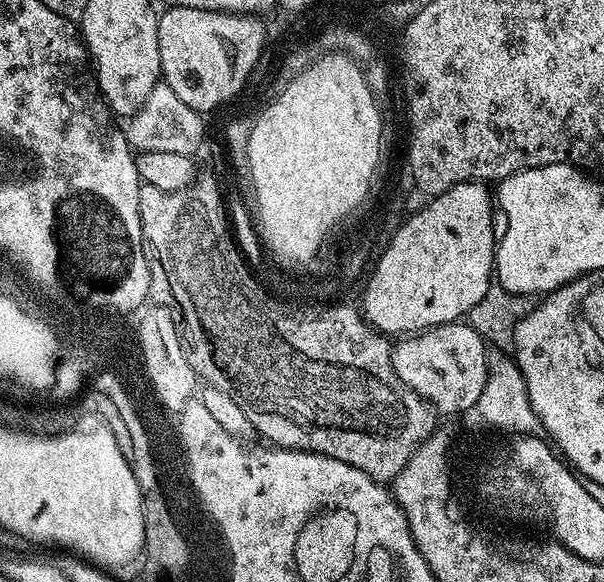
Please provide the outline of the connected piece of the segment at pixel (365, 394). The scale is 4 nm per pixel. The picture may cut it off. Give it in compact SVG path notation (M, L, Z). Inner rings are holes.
M197 176L192 184L186 189L179 189L173 193L164 193L153 185L144 185L140 195L140 218L142 219L142 231L144 232L144 244L150 250L155 264L166 271L166 278L170 283L170 291L177 306L180 305L179 316L182 318L182 333L186 338L187 355L190 367L201 382L207 383L211 388L218 391L226 391L238 407L246 415L246 419L254 426L257 434L261 433L265 437L265 442L282 449L297 449L299 453L317 453L326 455L330 459L338 459L342 463L350 463L350 467L358 467L366 475L370 475L381 483L390 483L393 478L400 474L402 467L412 457L417 445L426 437L432 436L437 428L436 419L438 413L427 401L417 395L413 389L407 389L398 379L398 375L392 366L392 351L390 341L387 336L376 332L367 321L364 320L361 310L352 305L340 305L341 303L331 303L321 305L318 311L310 308L302 318L291 318L288 312L280 309L276 302L268 301L260 289L252 284L248 275L244 272L242 257L237 256L237 252L228 241L227 234L224 233L224 222L220 215L217 204L217 196L214 185L217 178Z

